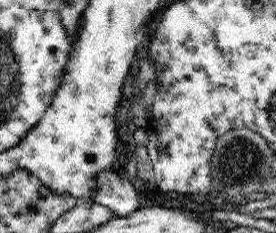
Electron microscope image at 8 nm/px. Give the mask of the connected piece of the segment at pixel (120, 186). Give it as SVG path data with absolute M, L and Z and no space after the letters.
M101 169L93 178L93 193L89 197L99 205L112 209L117 216L127 216L139 208L138 194L133 185L117 171Z

